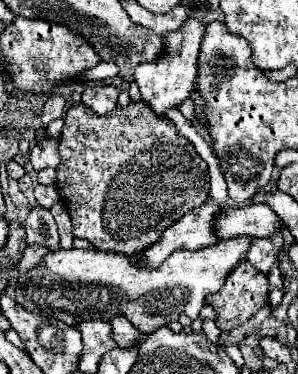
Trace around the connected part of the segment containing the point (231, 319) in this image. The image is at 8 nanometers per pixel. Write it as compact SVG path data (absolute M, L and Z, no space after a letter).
M242 260L242 262L230 272L230 276L226 278L226 284L224 284L216 294L210 294L210 296L206 298L206 302L208 302L210 306L214 306L214 310L216 310L216 316L218 316L218 318L216 318L216 324L218 324L218 328L230 330L230 328L240 326L240 324L246 322L248 318L252 318L260 308L268 306L268 290L270 290L268 278L266 278L262 272L258 272L250 262Z

